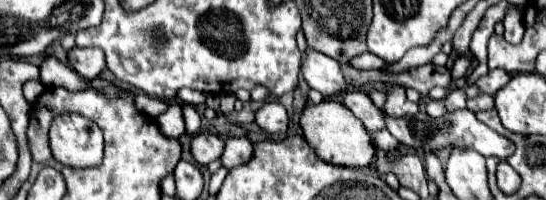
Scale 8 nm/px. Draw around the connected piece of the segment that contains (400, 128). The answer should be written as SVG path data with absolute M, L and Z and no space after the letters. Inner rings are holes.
M457 109L451 113L445 113L439 119L429 117L425 111L411 115L411 117L403 117L403 119L391 119L389 115L385 117L387 121L387 131L401 143L413 149L421 149L421 151L429 151L429 153L437 153L445 147L461 147L461 149L475 149L477 153L485 155L485 157L499 157L505 159L515 151L513 141L509 141L507 137L499 135L495 129L487 127L483 121L479 121L475 117L473 111L469 109Z

